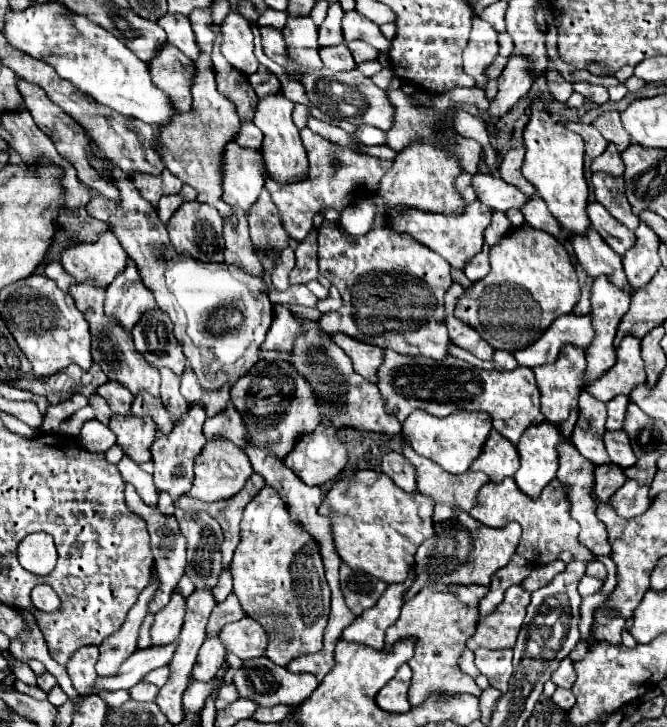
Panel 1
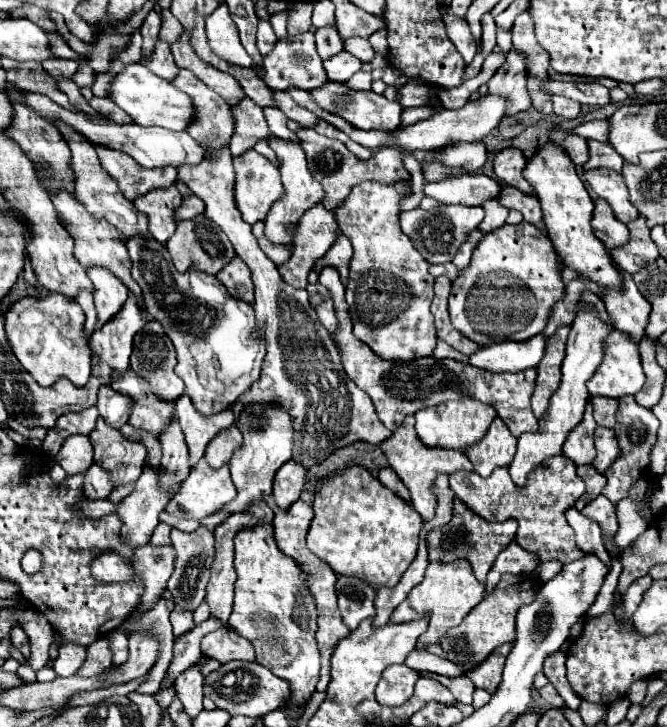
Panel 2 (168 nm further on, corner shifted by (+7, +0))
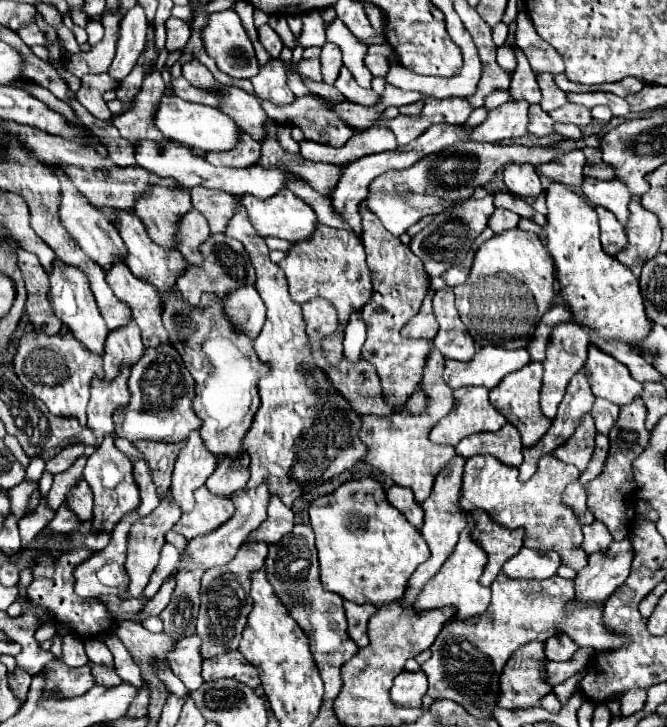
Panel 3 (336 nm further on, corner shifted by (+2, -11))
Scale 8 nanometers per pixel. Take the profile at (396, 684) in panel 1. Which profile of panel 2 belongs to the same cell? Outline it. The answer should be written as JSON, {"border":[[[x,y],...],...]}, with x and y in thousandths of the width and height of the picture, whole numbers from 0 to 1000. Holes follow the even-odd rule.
{"border":[[[607,913],[583,916],[565,941],[565,966],[574,971],[601,971],[616,960],[625,933],[628,924]]]}

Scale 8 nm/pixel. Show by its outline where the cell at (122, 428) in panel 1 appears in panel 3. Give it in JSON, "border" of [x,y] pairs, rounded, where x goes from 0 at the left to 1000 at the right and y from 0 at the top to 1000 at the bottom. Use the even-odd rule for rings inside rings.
{"border":[[[159,598],[156,607],[144,615],[144,620],[132,629],[126,659],[138,670],[141,678],[141,725],[165,730],[189,708],[189,703],[198,703],[210,695],[210,673],[201,662],[201,640],[198,634],[183,626],[183,620],[171,612],[171,598]]]}

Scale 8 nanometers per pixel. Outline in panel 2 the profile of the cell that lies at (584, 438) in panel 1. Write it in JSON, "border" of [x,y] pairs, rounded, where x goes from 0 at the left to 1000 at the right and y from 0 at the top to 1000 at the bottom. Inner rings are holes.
{"border":[[[880,556],[877,572],[865,589],[850,600],[844,611],[844,624],[853,627],[862,638],[886,638],[892,630],[892,611],[889,611],[889,591],[892,591],[892,578],[889,578],[889,564],[886,556]]]}

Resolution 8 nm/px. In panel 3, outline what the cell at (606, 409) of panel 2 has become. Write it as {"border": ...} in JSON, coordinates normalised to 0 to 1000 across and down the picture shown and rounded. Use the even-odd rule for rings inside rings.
{"border":[[[894,549],[891,552],[891,560],[888,560],[888,574],[894,579],[894,590],[897,596],[906,596],[912,598],[915,590],[921,587],[921,582],[927,579],[927,571],[930,571],[930,560],[915,554],[915,552],[906,552],[906,549]]]}

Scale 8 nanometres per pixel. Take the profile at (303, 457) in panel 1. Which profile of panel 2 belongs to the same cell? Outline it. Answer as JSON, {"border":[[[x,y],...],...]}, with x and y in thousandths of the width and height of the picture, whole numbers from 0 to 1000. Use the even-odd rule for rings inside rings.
{"border":[[[430,635],[421,641],[421,646],[412,652],[409,663],[409,682],[415,688],[418,699],[433,699],[439,688],[451,682],[451,674],[460,660],[460,644],[448,635]]]}

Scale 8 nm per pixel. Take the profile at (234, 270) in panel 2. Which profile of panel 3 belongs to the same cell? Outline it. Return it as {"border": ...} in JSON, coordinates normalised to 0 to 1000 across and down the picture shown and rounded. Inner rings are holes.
{"border":[[[378,392],[345,398],[336,411],[336,420],[345,439],[351,439],[351,444],[363,455],[369,455],[369,461],[375,461],[375,466],[384,466],[399,439],[399,422],[387,400]]]}

